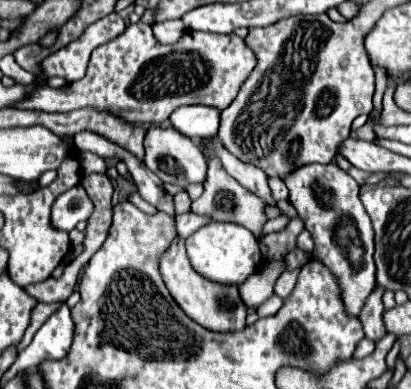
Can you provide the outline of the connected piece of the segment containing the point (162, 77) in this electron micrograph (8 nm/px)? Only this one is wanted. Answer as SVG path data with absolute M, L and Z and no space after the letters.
M137 22L127 26L127 30L117 36L117 40L111 40L109 44L103 44L93 52L93 60L89 62L89 72L85 78L63 86L61 90L53 90L49 86L41 88L33 100L25 100L25 104L17 104L19 108L29 110L43 110L43 112L71 112L79 108L93 108L97 112L109 112L117 118L123 118L129 124L141 124L141 126L167 126L169 116L179 108L187 104L205 104L223 110L239 92L241 84L249 76L249 72L255 68L255 54L245 46L243 38L237 34L213 34L213 32L199 32L199 30L187 30L179 42L175 44L159 44L151 32L151 26Z

